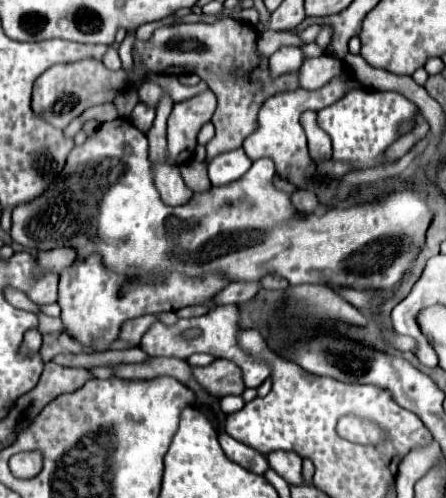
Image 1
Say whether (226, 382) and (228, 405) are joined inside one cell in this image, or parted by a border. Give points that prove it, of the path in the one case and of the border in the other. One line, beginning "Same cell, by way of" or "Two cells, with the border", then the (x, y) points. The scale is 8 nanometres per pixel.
Two cells, with the border (220, 398), (226, 397), (228, 395), (242, 395)

